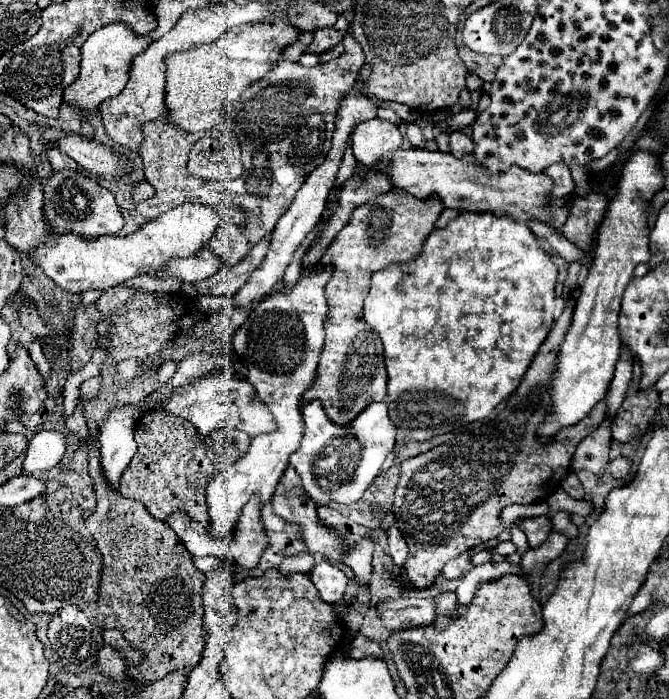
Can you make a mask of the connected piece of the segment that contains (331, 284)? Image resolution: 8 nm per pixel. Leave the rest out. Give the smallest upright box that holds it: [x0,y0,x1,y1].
[303,188,443,424]

